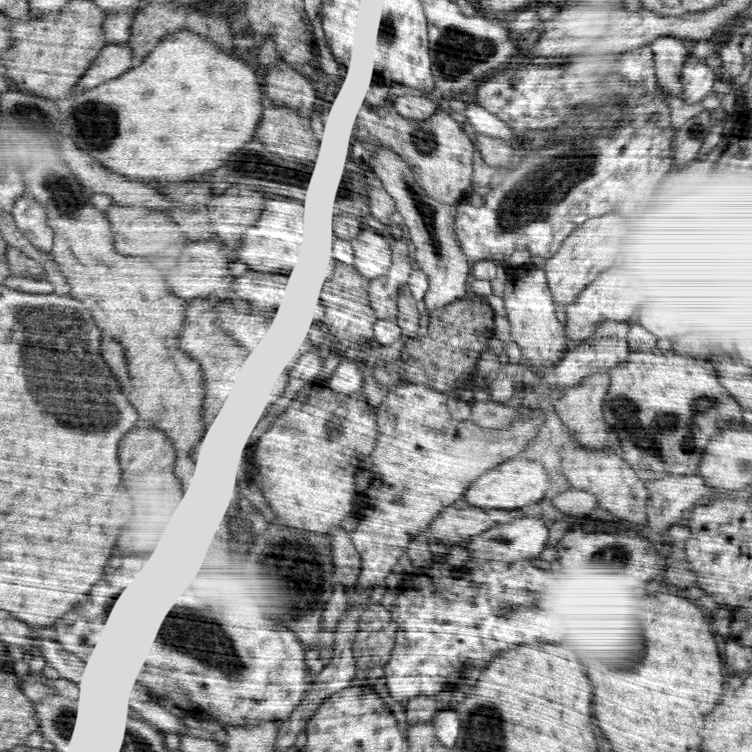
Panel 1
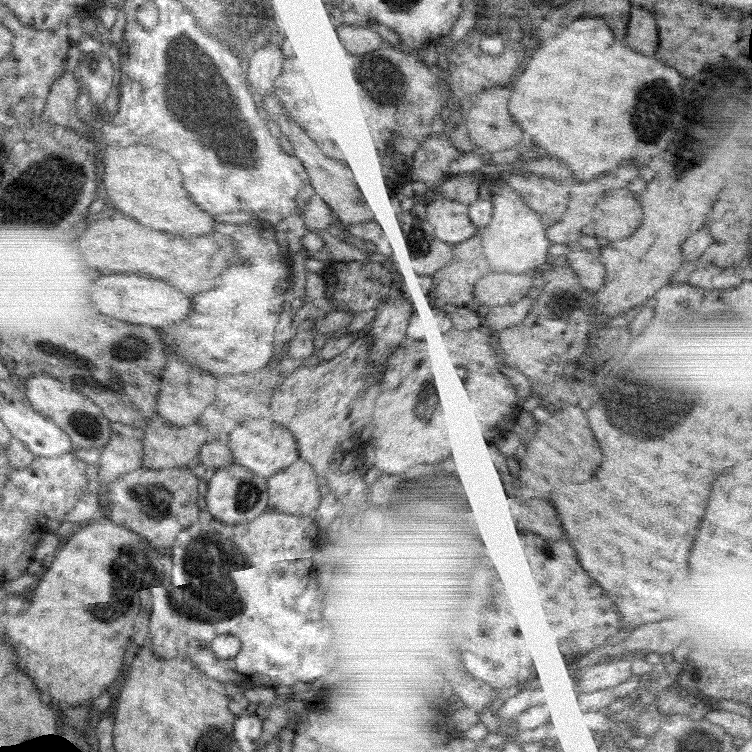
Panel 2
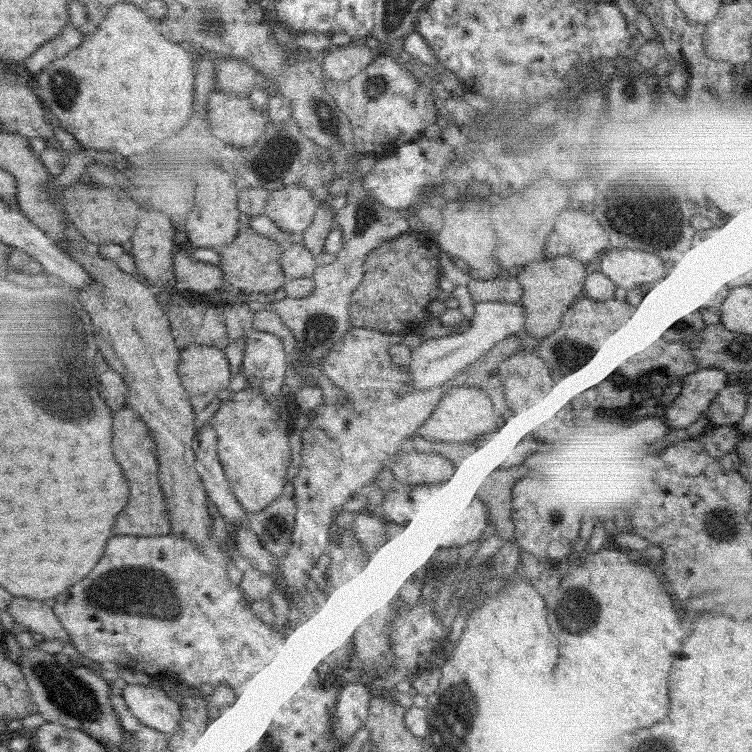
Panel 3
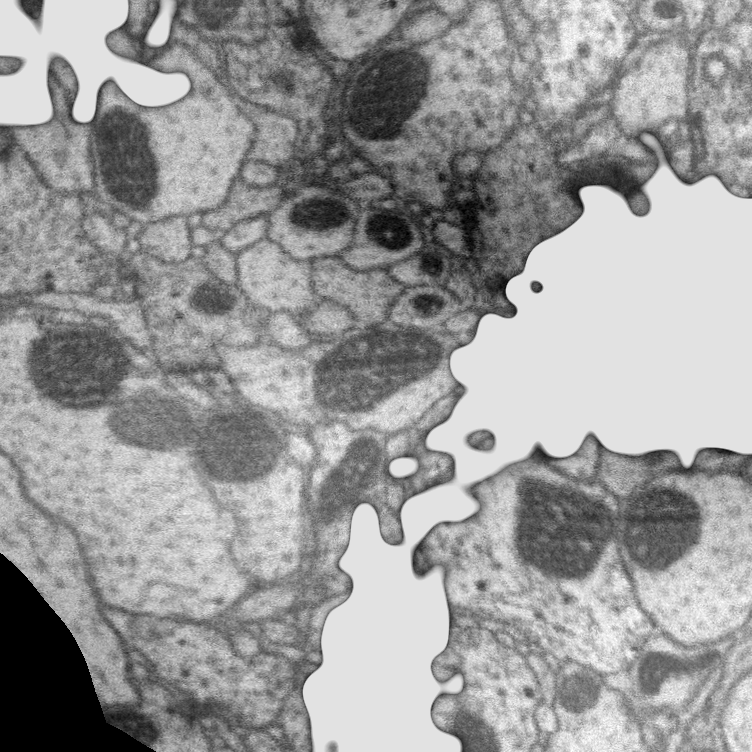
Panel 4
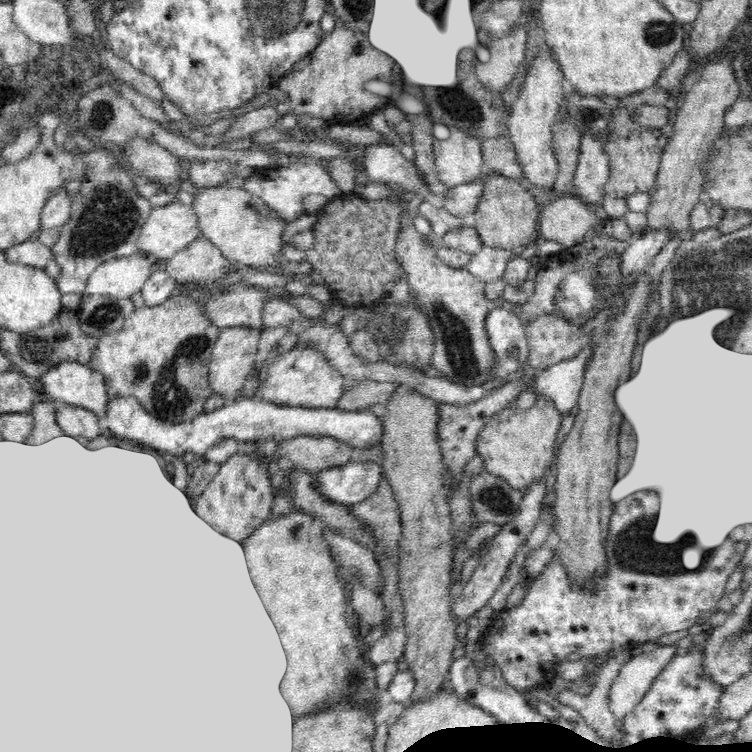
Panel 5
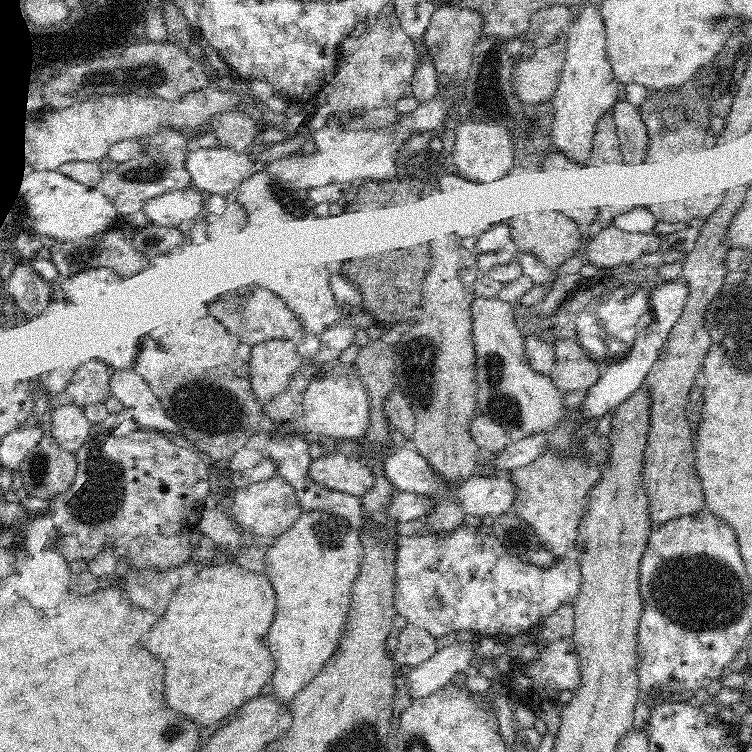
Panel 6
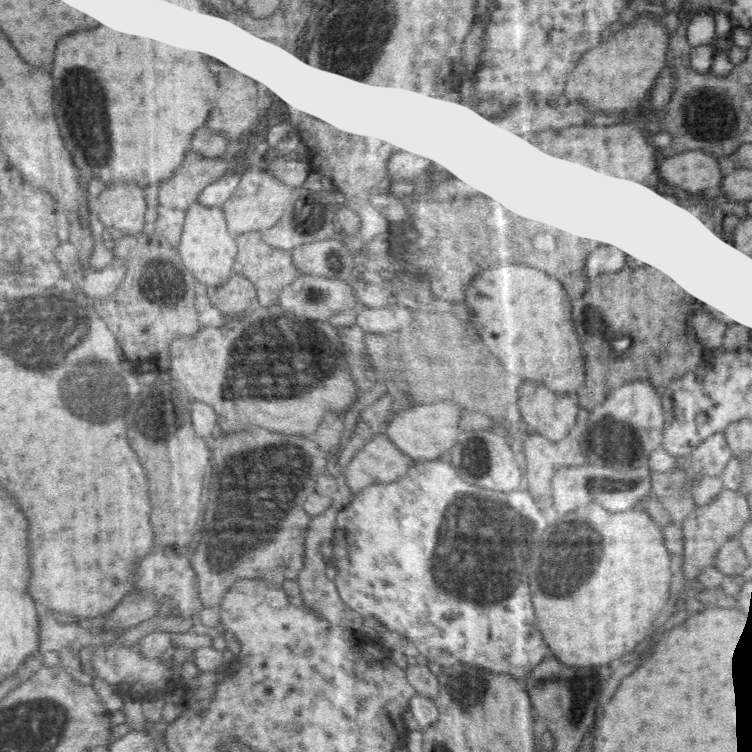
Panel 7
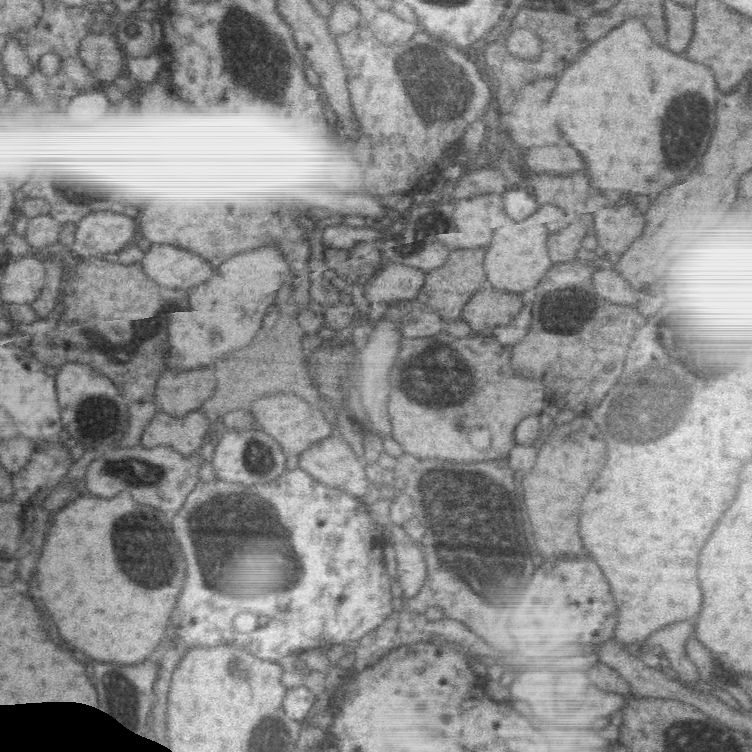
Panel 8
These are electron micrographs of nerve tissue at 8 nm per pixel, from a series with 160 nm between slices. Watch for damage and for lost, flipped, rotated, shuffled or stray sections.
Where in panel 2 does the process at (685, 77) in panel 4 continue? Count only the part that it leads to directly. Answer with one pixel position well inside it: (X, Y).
(142, 180)

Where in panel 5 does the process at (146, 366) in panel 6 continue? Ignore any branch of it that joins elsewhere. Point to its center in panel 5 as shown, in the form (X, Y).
(123, 418)

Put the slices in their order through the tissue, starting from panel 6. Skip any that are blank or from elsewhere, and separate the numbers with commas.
6, 5, 3, 1, 2, 8, 7, 4

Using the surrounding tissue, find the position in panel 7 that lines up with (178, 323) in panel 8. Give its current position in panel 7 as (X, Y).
(551, 331)

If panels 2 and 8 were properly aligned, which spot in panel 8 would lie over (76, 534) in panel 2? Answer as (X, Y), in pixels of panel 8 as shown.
(78, 516)

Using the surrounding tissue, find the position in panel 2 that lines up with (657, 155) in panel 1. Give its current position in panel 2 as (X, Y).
(119, 105)

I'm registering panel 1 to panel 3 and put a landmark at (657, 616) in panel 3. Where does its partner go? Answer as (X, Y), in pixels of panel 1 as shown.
(694, 672)

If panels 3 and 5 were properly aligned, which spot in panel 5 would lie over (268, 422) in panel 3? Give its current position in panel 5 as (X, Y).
(493, 391)

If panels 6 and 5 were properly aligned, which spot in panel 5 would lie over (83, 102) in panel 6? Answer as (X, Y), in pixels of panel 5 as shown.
(30, 166)

